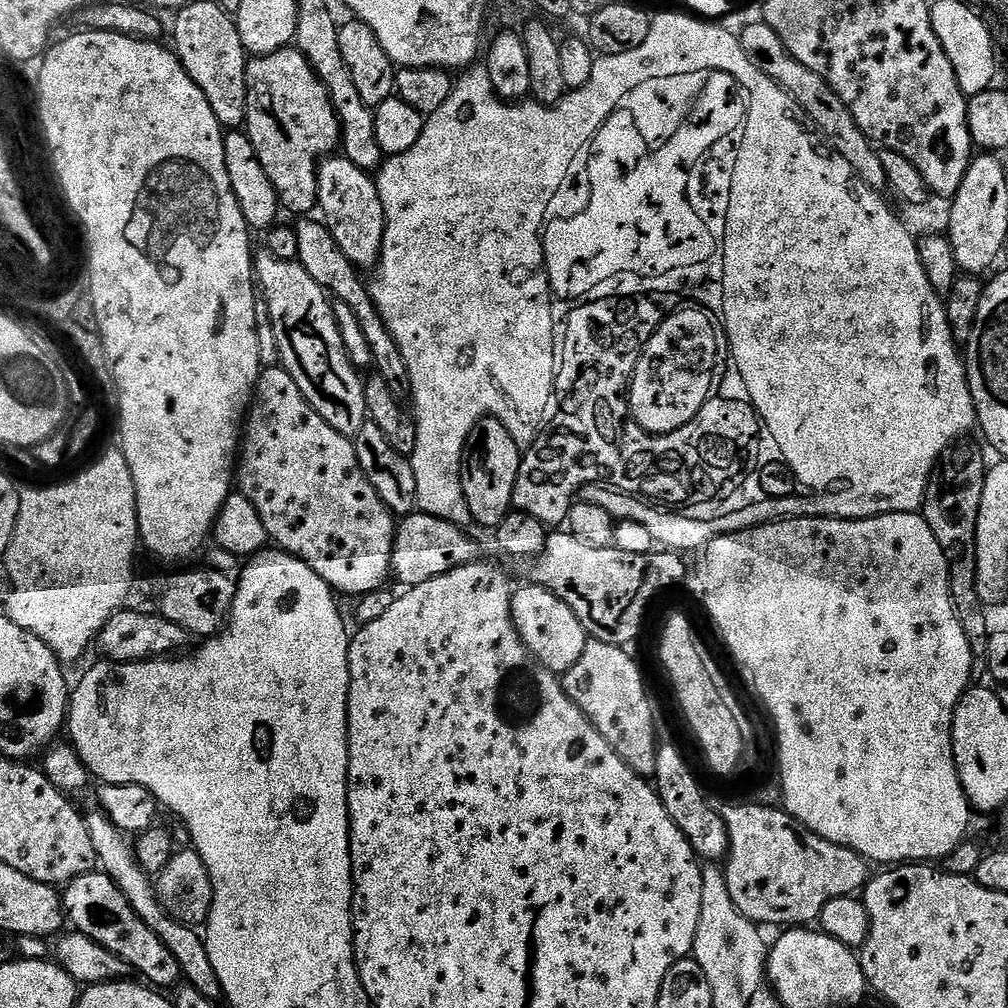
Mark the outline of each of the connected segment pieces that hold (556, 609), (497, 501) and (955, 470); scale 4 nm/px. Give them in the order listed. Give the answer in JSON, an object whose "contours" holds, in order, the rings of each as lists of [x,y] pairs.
{"contours":[[[[536,583],[529,588],[517,587],[512,593],[512,621],[527,646],[541,664],[557,674],[563,674],[582,658],[582,650],[588,645],[589,635],[584,631],[582,622],[560,597]]],[[[485,416],[476,423],[474,430],[470,430],[458,483],[462,499],[470,506],[470,515],[477,525],[480,523],[484,528],[495,530],[508,516],[521,459],[521,448],[514,442],[510,430],[506,430],[501,420]]],[[[957,442],[942,454],[936,464],[932,476],[928,479],[928,489],[924,495],[922,515],[924,521],[934,530],[934,538],[938,538],[938,546],[942,546],[942,554],[948,563],[948,581],[952,604],[956,607],[956,617],[960,619],[962,630],[972,647],[973,677],[987,677],[988,670],[988,616],[986,605],[978,598],[976,585],[976,531],[978,530],[978,514],[982,506],[982,490],[986,475],[984,456],[972,444]]]]}

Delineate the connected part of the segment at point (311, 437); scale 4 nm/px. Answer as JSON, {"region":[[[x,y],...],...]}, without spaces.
{"region":[[[283,366],[264,368],[256,382],[256,390],[252,394],[252,402],[242,425],[242,443],[238,449],[238,488],[254,506],[254,510],[258,510],[258,518],[262,518],[262,526],[266,526],[269,541],[277,549],[306,562],[306,566],[310,566],[310,570],[314,570],[314,574],[318,574],[318,578],[325,580],[337,593],[345,592],[348,596],[359,598],[368,592],[381,591],[385,587],[384,579],[389,579],[392,571],[392,547],[395,542],[397,521],[382,502],[382,498],[378,498],[374,486],[370,486],[366,474],[362,474],[356,457],[355,443],[349,437],[338,434],[338,430],[334,430],[334,426],[330,426],[330,422],[326,422],[326,418],[322,418],[322,414],[318,414],[318,410],[314,410],[310,402],[306,402],[302,390],[298,390],[298,382],[294,382],[294,378]]]}

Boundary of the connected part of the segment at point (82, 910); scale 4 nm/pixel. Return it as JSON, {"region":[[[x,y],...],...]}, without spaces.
{"region":[[[103,870],[82,874],[70,881],[62,892],[62,907],[75,931],[86,934],[86,938],[118,954],[118,958],[126,961],[133,973],[141,972],[145,976],[141,977],[151,987],[168,990],[181,979],[178,958],[174,958],[162,938],[158,938],[158,934],[154,934],[154,930],[150,930],[150,926],[146,926],[138,914],[134,914],[130,902],[126,902],[126,894],[118,890],[118,886]]]}

